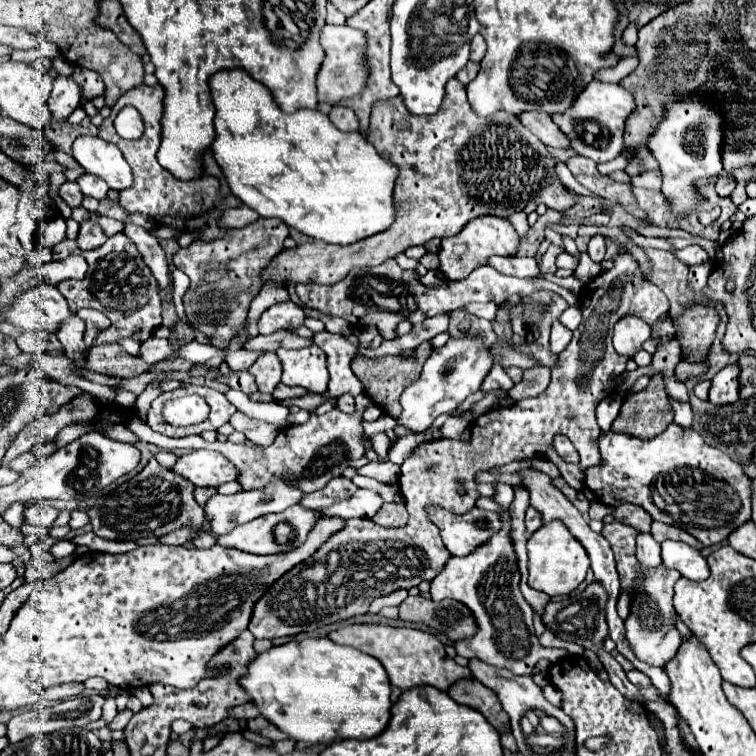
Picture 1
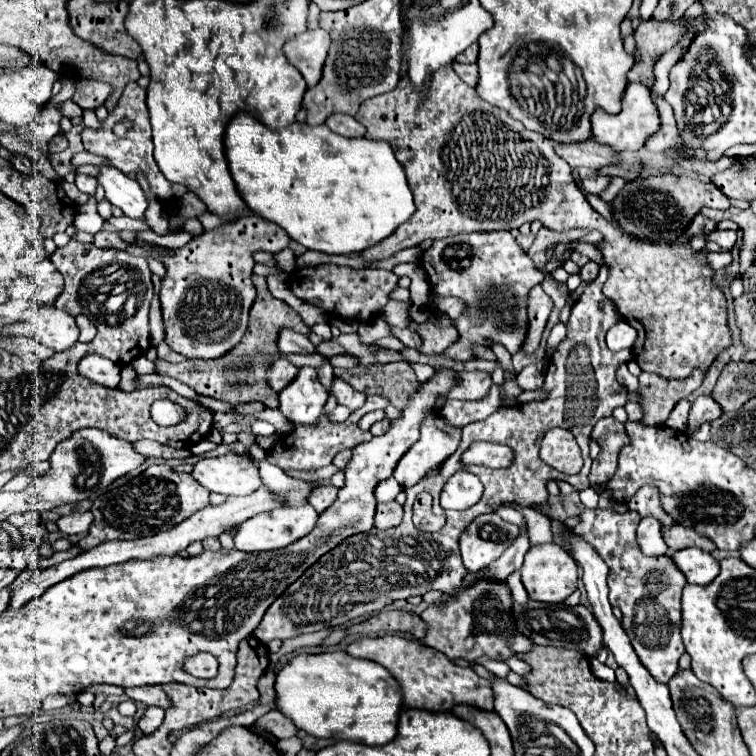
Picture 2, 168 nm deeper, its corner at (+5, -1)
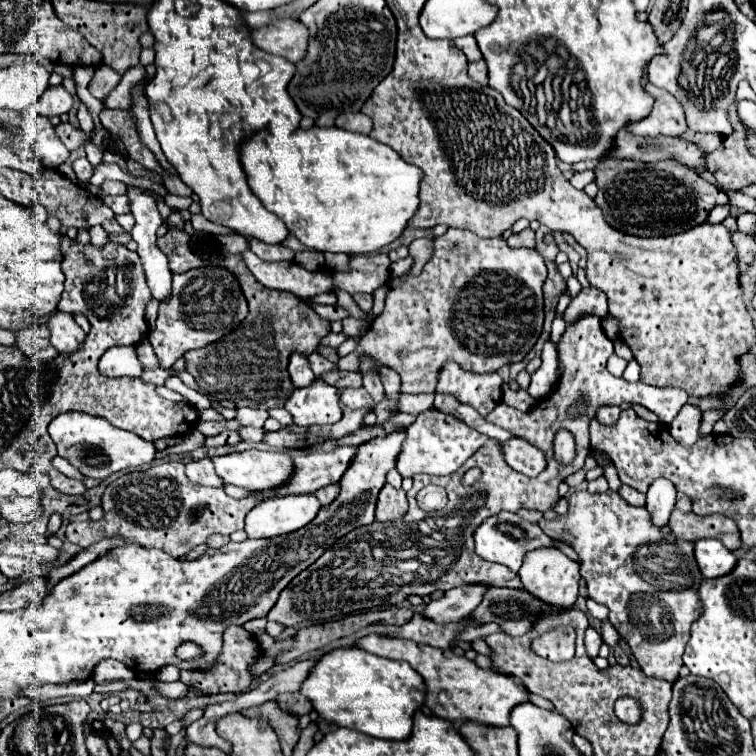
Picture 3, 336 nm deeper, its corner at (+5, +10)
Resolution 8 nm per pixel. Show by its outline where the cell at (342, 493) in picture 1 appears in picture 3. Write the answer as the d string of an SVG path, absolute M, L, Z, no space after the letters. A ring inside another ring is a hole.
M330 484L330 486L320 488L320 490L316 492L316 498L322 502L322 506L328 506L328 504L332 504L332 500L336 500L338 492L340 492L338 484Z

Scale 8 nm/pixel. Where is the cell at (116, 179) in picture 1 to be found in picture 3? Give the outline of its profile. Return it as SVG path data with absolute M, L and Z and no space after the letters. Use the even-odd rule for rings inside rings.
M128 186L128 198L132 202L132 214L136 218L136 226L132 228L130 236L138 244L138 256L156 256L156 230L166 222L158 212L156 200L146 196L140 188Z

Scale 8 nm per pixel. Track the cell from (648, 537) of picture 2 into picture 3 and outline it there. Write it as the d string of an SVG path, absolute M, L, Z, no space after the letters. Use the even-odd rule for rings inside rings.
M666 478L654 480L646 492L646 510L652 514L652 522L658 528L668 524L674 504L676 504L676 486Z

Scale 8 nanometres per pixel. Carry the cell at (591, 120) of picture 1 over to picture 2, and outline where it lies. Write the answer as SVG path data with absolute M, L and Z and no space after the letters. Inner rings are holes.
M628 83L624 95L622 95L622 111L616 115L608 115L600 111L600 107L592 113L592 137L596 143L608 143L614 151L638 151L644 141L658 131L660 119L658 119L658 109L650 99L650 89L644 87L642 83Z

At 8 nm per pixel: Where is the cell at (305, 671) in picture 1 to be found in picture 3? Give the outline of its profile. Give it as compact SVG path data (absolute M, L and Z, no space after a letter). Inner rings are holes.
M338 648L332 650L320 660L310 676L304 680L300 694L308 696L314 704L314 710L328 722L334 722L344 728L360 730L368 736L374 738L384 738L384 740L406 740L412 734L412 722L414 714L424 706L426 700L426 686L424 678L406 662L396 662L388 658L378 658L362 648Z

